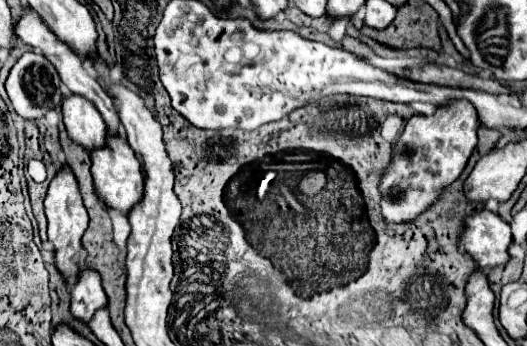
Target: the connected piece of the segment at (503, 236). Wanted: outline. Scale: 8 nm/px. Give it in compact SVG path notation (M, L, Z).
M488 209L478 211L466 221L466 231L462 233L460 243L464 243L466 251L480 269L492 269L510 261L510 225Z

